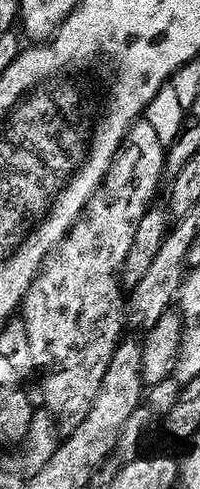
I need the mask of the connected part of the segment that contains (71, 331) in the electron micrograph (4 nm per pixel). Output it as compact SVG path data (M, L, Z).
M138 119L130 125L125 140L122 141L120 149L117 150L117 156L113 158L113 164L109 166L109 173L105 176L105 180L93 192L93 197L85 204L85 209L69 229L68 235L60 241L57 248L41 264L41 269L37 272L32 284L29 285L29 289L19 306L20 316L25 316L25 341L29 344L29 353L33 356L34 363L41 365L41 373L45 376L44 408L48 409L62 426L72 427L83 423L87 411L91 411L91 407L95 403L95 395L99 395L99 387L103 383L103 375L107 375L111 355L117 349L118 341L122 340L124 333L121 332L125 329L125 321L127 325L127 293L121 282L121 268L127 259L127 251L131 248L131 239L135 236L135 227L139 227L139 219L143 219L145 210L154 204L153 196L157 193L157 184L161 181L161 173L166 172L166 152L166 146L161 145L158 136L155 135L155 127L147 120Z

